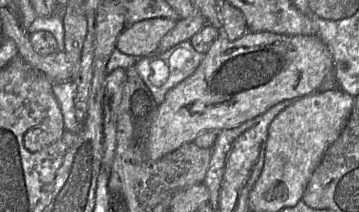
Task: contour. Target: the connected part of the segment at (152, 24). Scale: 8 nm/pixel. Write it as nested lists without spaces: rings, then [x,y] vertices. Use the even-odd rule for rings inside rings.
[[[152,18],[128,25],[118,36],[116,49],[137,58],[150,56],[156,53],[160,41],[176,22],[168,18]]]

